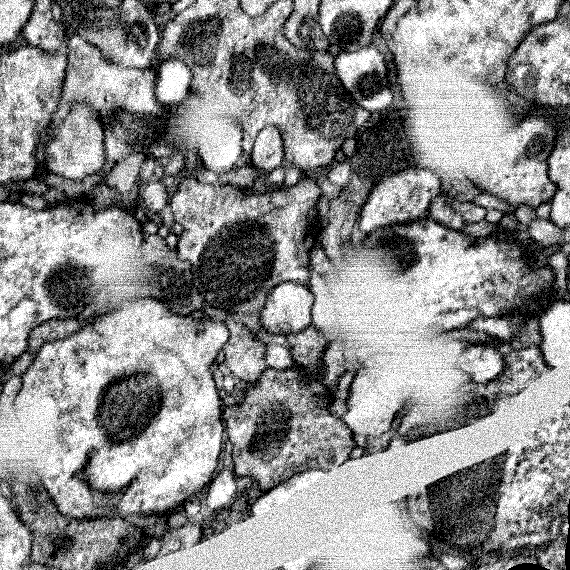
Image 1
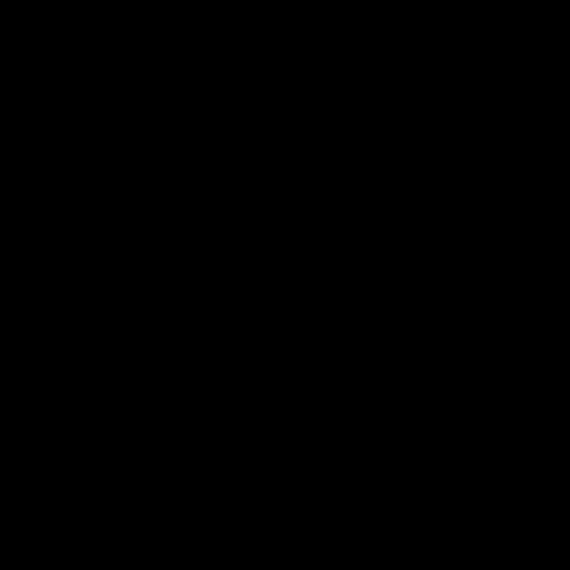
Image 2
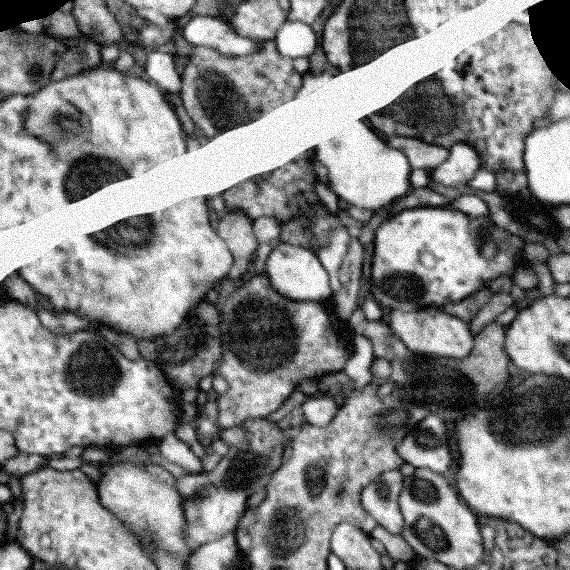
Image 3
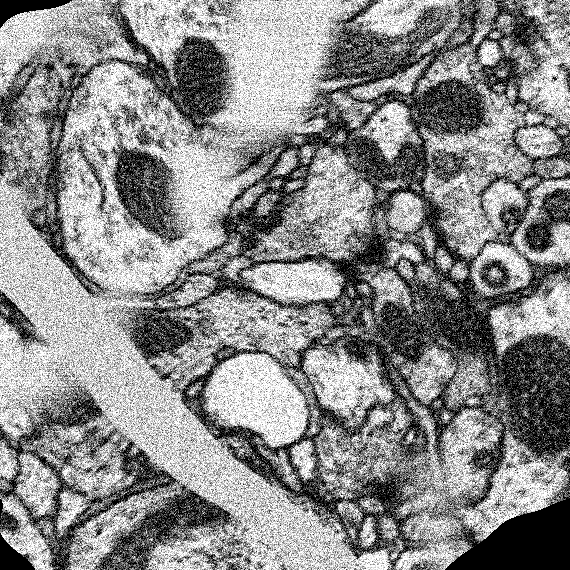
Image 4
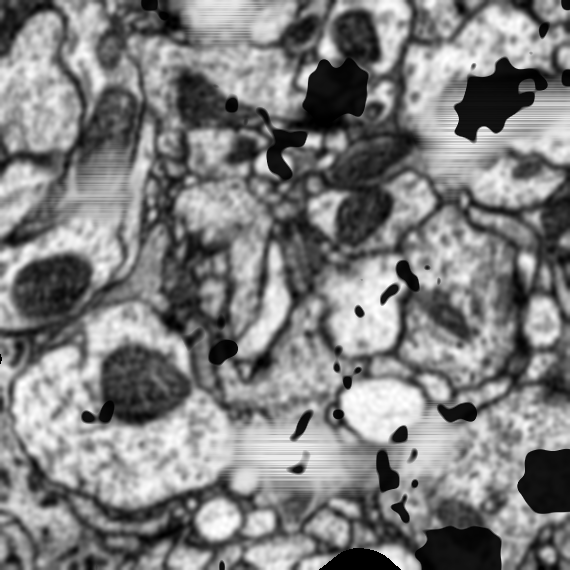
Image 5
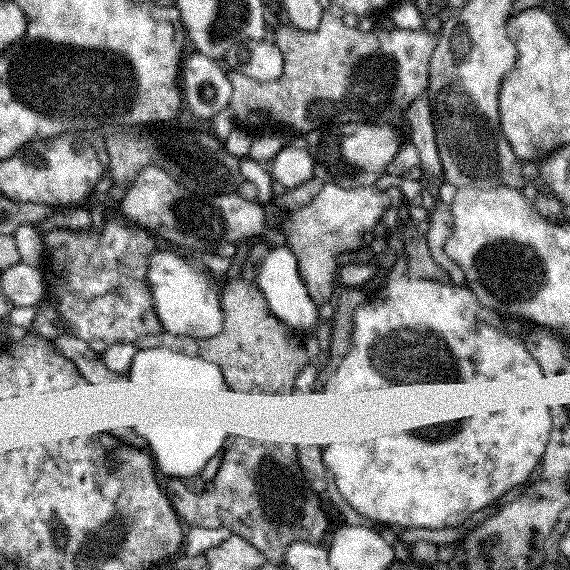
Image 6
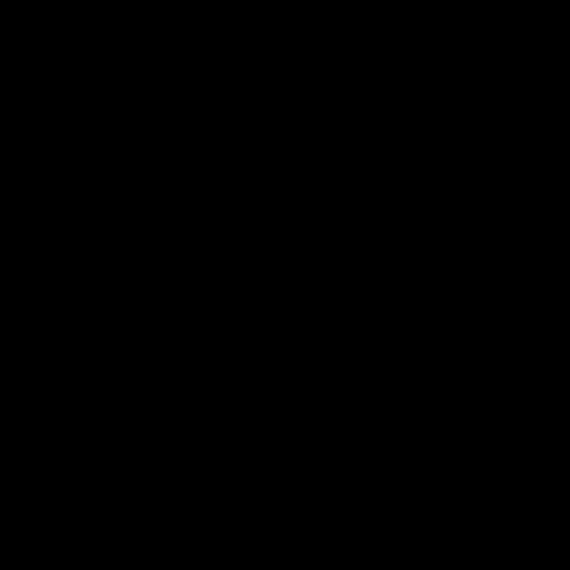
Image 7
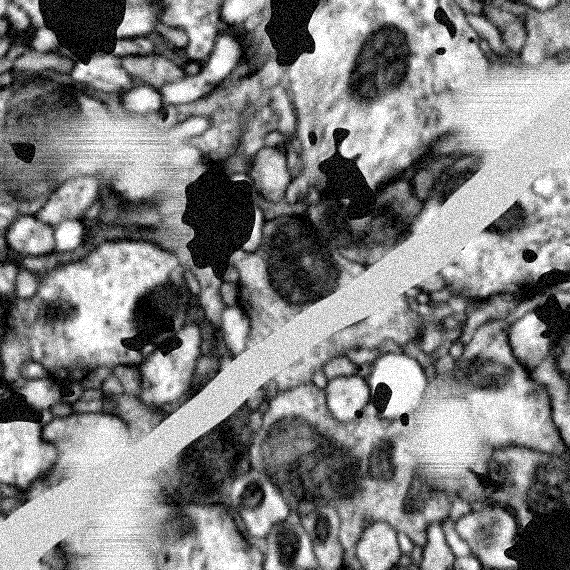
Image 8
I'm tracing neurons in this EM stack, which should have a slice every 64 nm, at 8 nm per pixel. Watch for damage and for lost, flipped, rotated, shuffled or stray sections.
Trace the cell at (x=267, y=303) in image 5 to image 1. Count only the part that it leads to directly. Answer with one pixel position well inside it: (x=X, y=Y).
(x=289, y=312)

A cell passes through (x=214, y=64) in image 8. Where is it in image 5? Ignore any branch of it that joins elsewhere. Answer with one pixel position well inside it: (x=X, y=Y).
(x=258, y=524)

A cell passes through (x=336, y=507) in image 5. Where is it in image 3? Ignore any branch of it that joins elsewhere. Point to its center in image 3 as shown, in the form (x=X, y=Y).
(x=307, y=9)

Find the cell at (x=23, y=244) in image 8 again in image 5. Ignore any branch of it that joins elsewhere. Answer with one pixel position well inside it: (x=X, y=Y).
(x=441, y=392)

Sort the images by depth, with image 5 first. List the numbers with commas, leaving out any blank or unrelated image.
5, 6, 4, 3, 1, 8

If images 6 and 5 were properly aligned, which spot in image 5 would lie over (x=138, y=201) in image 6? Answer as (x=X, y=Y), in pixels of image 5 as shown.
(x=425, y=200)

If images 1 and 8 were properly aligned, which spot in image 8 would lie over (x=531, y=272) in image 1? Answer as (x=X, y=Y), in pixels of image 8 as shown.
(x=38, y=347)

